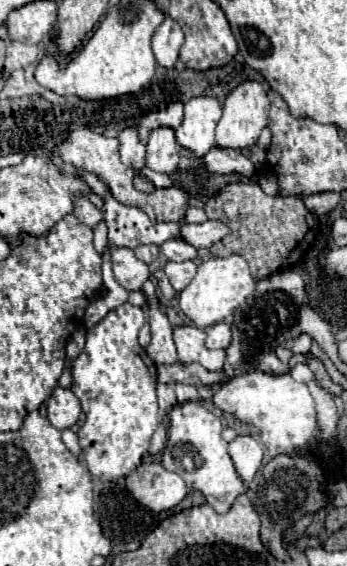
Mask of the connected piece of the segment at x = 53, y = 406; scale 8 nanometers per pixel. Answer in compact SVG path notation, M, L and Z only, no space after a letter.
M54 388L52 396L46 402L48 406L48 420L58 430L66 430L74 426L80 418L80 400L72 394L70 388Z

